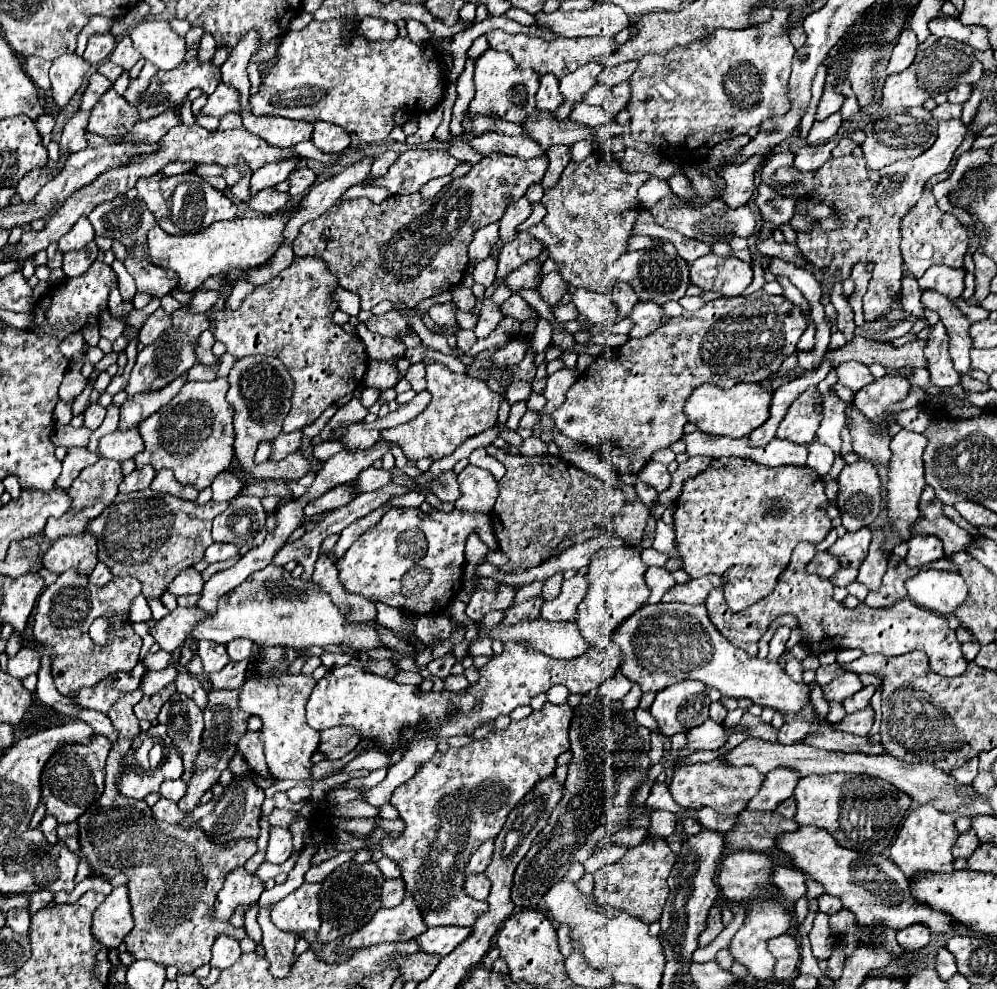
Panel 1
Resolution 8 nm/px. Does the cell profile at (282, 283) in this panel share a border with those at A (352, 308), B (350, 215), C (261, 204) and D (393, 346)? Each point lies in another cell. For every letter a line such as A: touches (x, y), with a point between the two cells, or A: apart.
A: touches (333, 297)
B: touches (325, 264)
C: apart
D: touches (363, 344)

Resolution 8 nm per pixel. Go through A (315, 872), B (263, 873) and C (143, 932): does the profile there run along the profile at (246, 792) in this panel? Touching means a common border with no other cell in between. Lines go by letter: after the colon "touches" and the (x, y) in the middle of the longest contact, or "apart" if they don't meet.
A: apart
B: apart
C: touches (216, 841)

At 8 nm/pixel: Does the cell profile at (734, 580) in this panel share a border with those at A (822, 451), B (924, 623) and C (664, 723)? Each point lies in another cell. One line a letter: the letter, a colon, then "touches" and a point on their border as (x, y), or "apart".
A: touches (814, 470)
B: touches (775, 585)
C: apart

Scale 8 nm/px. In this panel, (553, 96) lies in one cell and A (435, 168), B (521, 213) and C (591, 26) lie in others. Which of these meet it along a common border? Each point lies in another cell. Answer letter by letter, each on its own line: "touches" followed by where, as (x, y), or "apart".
A: apart
B: apart
C: apart

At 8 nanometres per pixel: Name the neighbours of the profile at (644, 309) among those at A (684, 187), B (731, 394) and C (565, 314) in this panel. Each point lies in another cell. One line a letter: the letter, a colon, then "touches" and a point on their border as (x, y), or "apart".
A: apart
B: apart
C: apart

